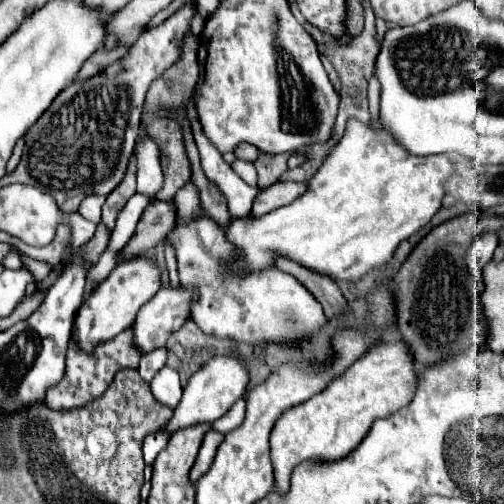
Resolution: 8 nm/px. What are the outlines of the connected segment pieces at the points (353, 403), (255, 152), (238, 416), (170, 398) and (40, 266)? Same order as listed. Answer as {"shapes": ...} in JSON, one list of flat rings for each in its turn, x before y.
{"shapes":[[[382,342,364,358,356,360,344,374,334,378,310,400,286,410,274,424,270,436,270,460,274,466,274,488,290,490,292,470,306,462,336,462,348,456,364,440,376,418,384,418,408,404,416,390,412,358,402,342]],[[243,142,235,149,235,154,240,160,253,163,258,159,260,151,254,145]],[[238,400,222,418,212,422,212,430,220,432,220,434,226,434,226,432,234,430,244,420,244,412,246,412,246,402]],[[164,366,156,376,154,380,150,382,150,388,152,388,152,394,158,402,174,408,178,402,180,402,180,396,182,396,182,386,180,386,180,380,178,380,178,372]],[[20,252,20,256,23,264,25,264,35,276,36,281,42,281,50,274,51,271,53,271,52,266,48,263,33,260,22,252]]]}

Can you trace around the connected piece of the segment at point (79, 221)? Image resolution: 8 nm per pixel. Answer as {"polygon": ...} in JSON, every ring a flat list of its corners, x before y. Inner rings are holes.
{"polygon":[[78,212,68,214,64,218,64,222,68,222,72,226,72,246,70,246,70,250,86,244,94,236,94,232,96,232,96,224,86,220,86,218,82,218]]}

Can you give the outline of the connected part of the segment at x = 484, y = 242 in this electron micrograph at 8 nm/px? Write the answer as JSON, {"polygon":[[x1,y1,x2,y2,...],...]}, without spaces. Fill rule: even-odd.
{"polygon":[[480,234,474,240,474,244,470,246,470,254,468,254,468,266,472,274,482,274,484,266,492,260,496,244,498,244,496,234]]}

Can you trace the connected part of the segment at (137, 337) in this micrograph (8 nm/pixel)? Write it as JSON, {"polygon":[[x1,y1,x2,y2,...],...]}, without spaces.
{"polygon":[[184,286,164,288,146,302,134,320,134,346,142,352,152,352,166,344,170,334,180,330,180,326,190,316,192,292]]}

